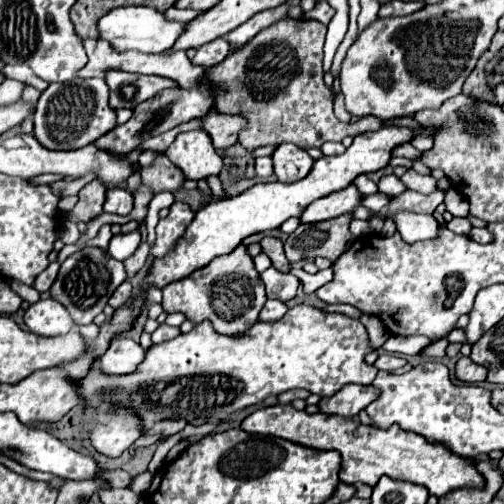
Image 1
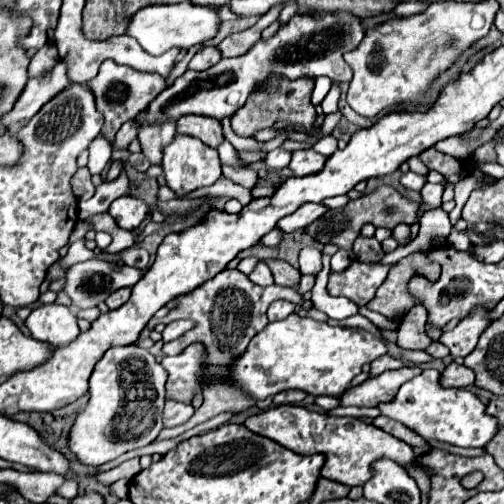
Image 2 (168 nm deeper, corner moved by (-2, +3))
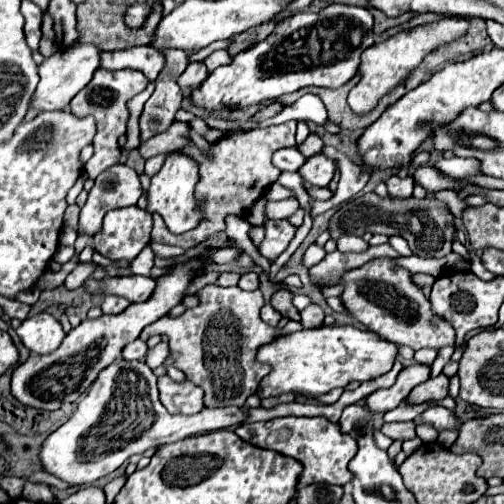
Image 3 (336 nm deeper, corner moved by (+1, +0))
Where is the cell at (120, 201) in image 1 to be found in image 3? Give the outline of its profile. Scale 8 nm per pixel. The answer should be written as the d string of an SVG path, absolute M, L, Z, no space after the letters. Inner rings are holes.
M131 205L105 215L103 229L93 237L95 249L113 261L131 261L149 243L151 213Z

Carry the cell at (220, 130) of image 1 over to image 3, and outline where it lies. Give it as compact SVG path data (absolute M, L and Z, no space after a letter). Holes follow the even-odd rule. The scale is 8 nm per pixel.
M175 121L167 131L151 137L149 141L145 141L139 151L145 159L159 155L159 153L169 153L169 151L177 151L181 147L187 147L187 143L191 141L189 137L191 133L191 125L183 123L183 121Z

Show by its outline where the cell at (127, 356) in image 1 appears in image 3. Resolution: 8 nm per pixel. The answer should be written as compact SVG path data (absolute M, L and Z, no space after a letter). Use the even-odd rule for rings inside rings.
M119 359L99 373L73 417L45 439L39 457L49 473L69 485L89 485L99 477L113 473L133 453L145 453L149 447L227 429L239 423L245 423L245 409L241 407L203 409L193 417L171 415L159 401L157 377L149 365L145 361Z

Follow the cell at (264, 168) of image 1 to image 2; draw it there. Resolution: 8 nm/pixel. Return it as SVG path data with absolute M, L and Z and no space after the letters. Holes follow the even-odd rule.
M276 148L276 150L268 152L268 156L266 156L264 162L266 162L270 168L286 168L286 166L290 164L290 158L292 158L292 152L288 152L288 150L284 150L284 148Z

